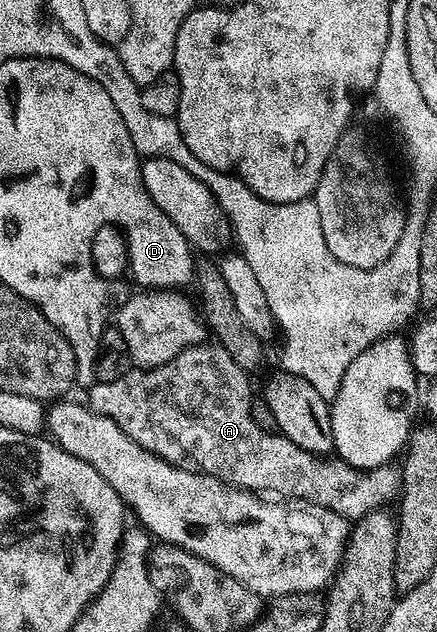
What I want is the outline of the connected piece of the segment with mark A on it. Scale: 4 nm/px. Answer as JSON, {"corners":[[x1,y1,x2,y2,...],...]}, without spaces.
{"corners":[[200,345,197,347,186,347,181,353,177,353,177,357,173,357,173,361,169,361,160,367,149,367,146,369,130,369,126,373,118,377,115,381,108,383,94,382,86,392,85,399,89,406,98,413,109,417,116,423,121,430,129,437,133,437,133,441,137,441,137,445,141,445,141,449,149,449,149,453,153,453,157,457,161,457,165,462,180,467,186,471,194,471,200,475,212,475,214,479,220,479,224,485,233,487,241,487,244,491,252,493,271,493,267,491,276,491,276,496,286,497,291,501,302,501,305,503,316,503,318,507,328,507,333,513,337,513,342,519,354,521,360,519,362,515,367,515,371,511,377,511,388,506,387,502,394,500,401,491,401,471,398,466,388,465,386,467,374,467,368,471,359,471,355,467,343,462,338,457,320,457,310,455,307,451,301,449,297,445,293,445,293,441,289,441,284,435,263,434,261,429,253,423,253,417,250,416,250,405,253,398,251,392,251,383,248,372,241,369,241,365,237,365,237,361,233,361,233,357,229,357,229,353,225,353,225,349,218,345]]}

